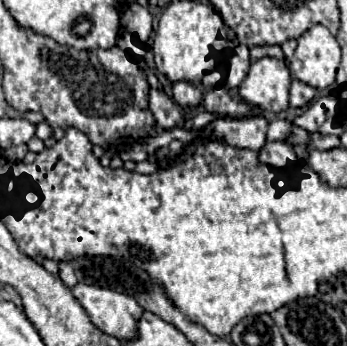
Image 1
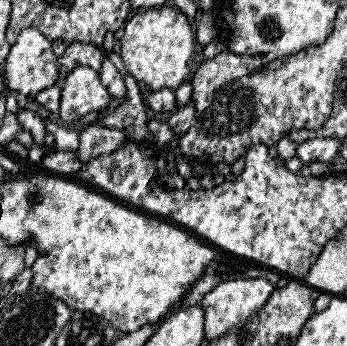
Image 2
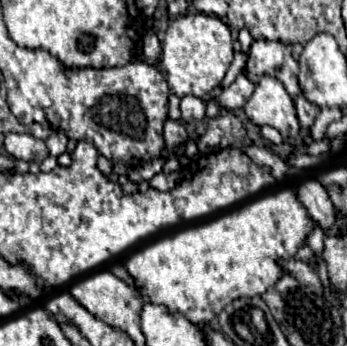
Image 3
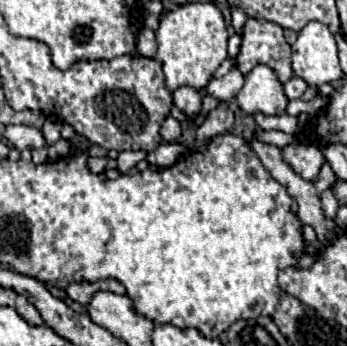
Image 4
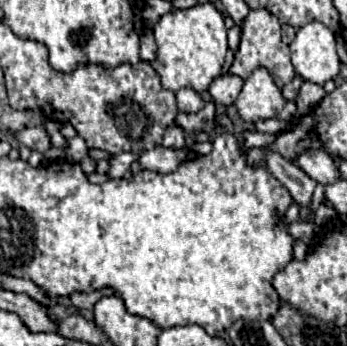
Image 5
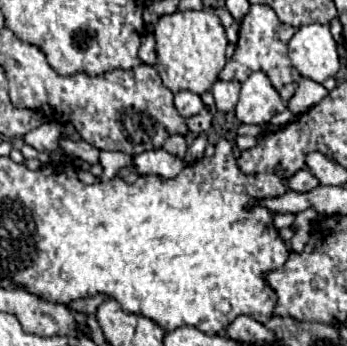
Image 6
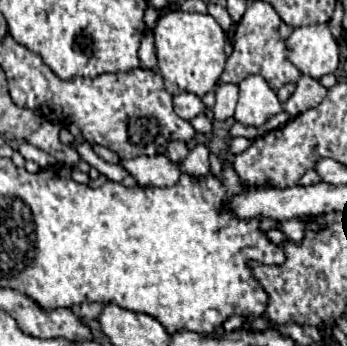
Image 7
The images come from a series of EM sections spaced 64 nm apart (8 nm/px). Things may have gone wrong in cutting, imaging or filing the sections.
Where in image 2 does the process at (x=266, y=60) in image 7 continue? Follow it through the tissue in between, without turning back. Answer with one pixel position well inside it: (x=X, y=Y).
(x=81, y=54)

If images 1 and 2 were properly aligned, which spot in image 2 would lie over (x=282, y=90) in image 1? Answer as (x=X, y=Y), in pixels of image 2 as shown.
(x=65, y=96)

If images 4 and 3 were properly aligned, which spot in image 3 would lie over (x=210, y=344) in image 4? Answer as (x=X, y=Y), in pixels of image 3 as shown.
(x=202, y=328)

